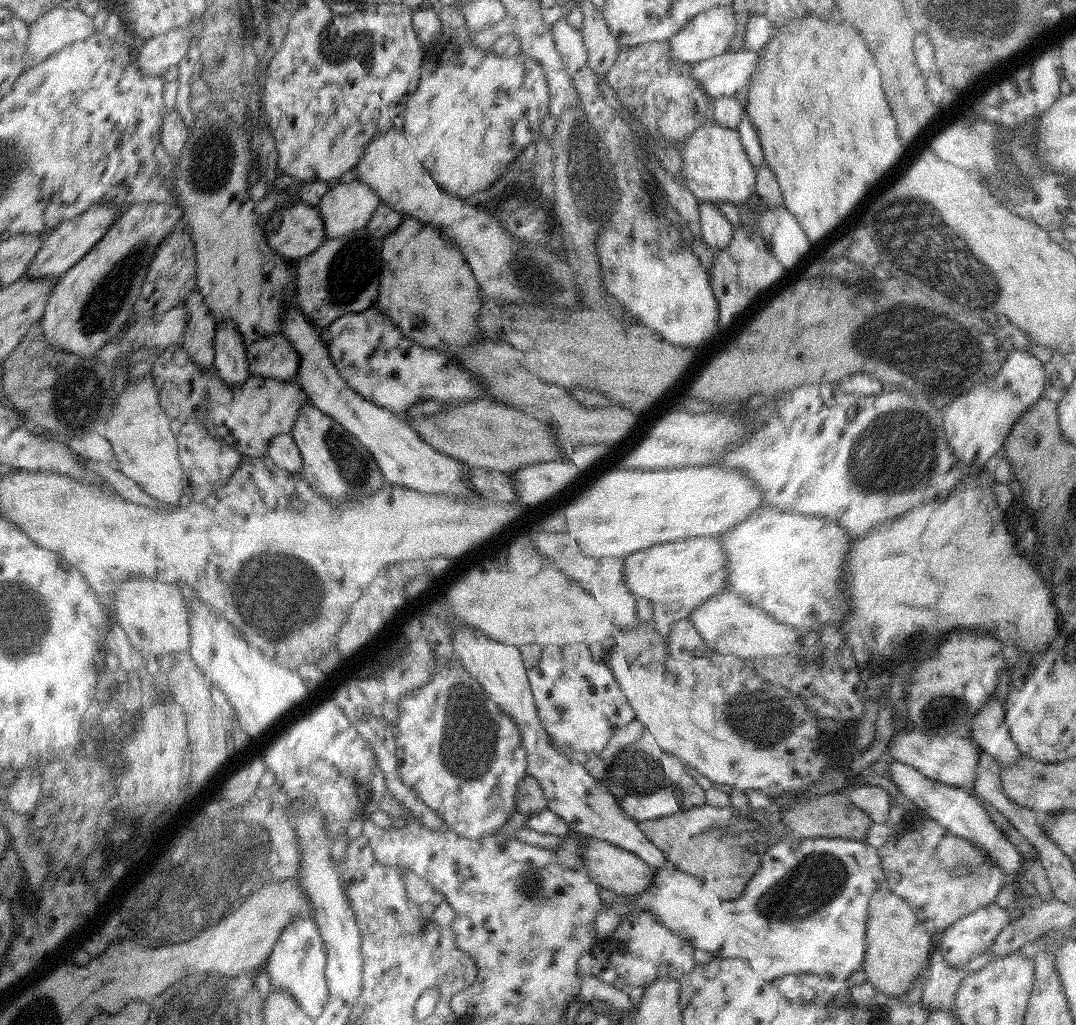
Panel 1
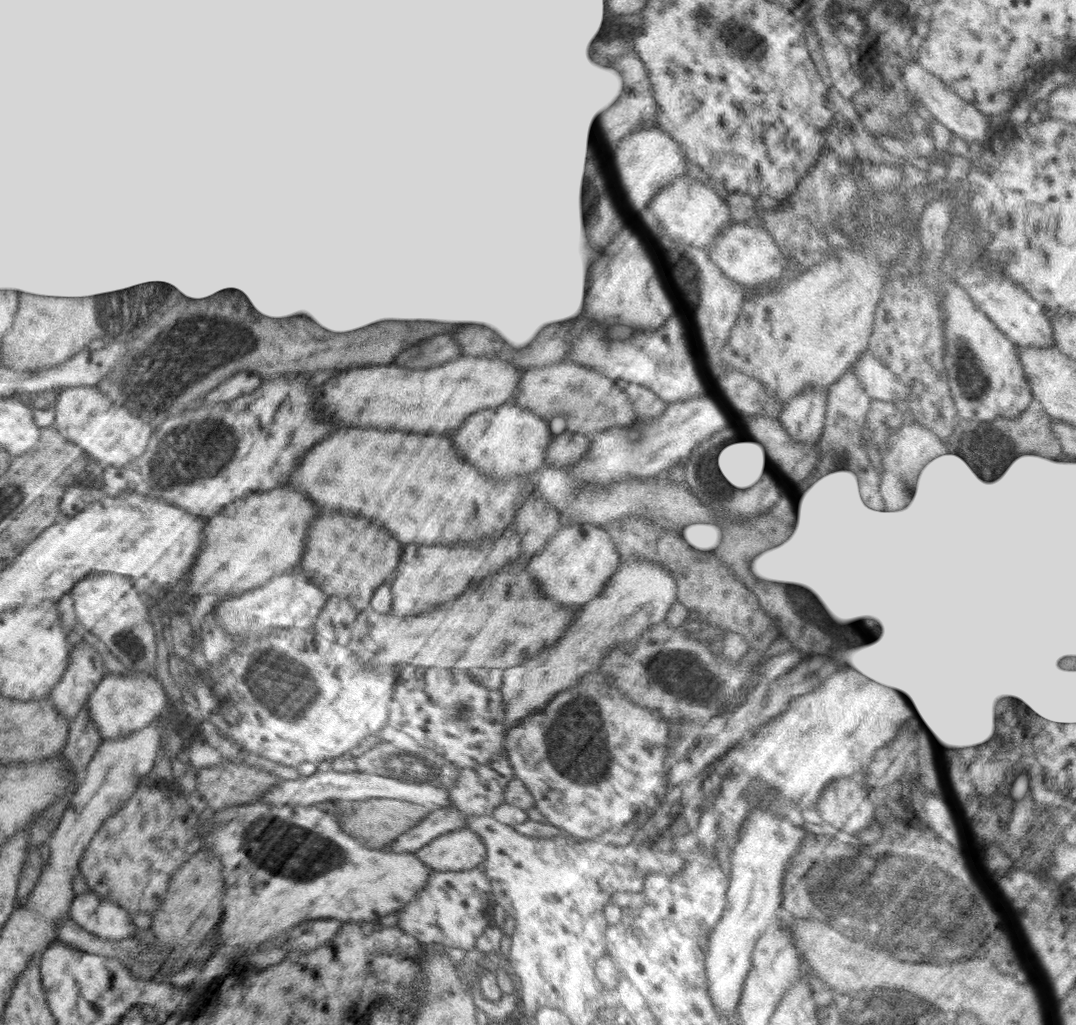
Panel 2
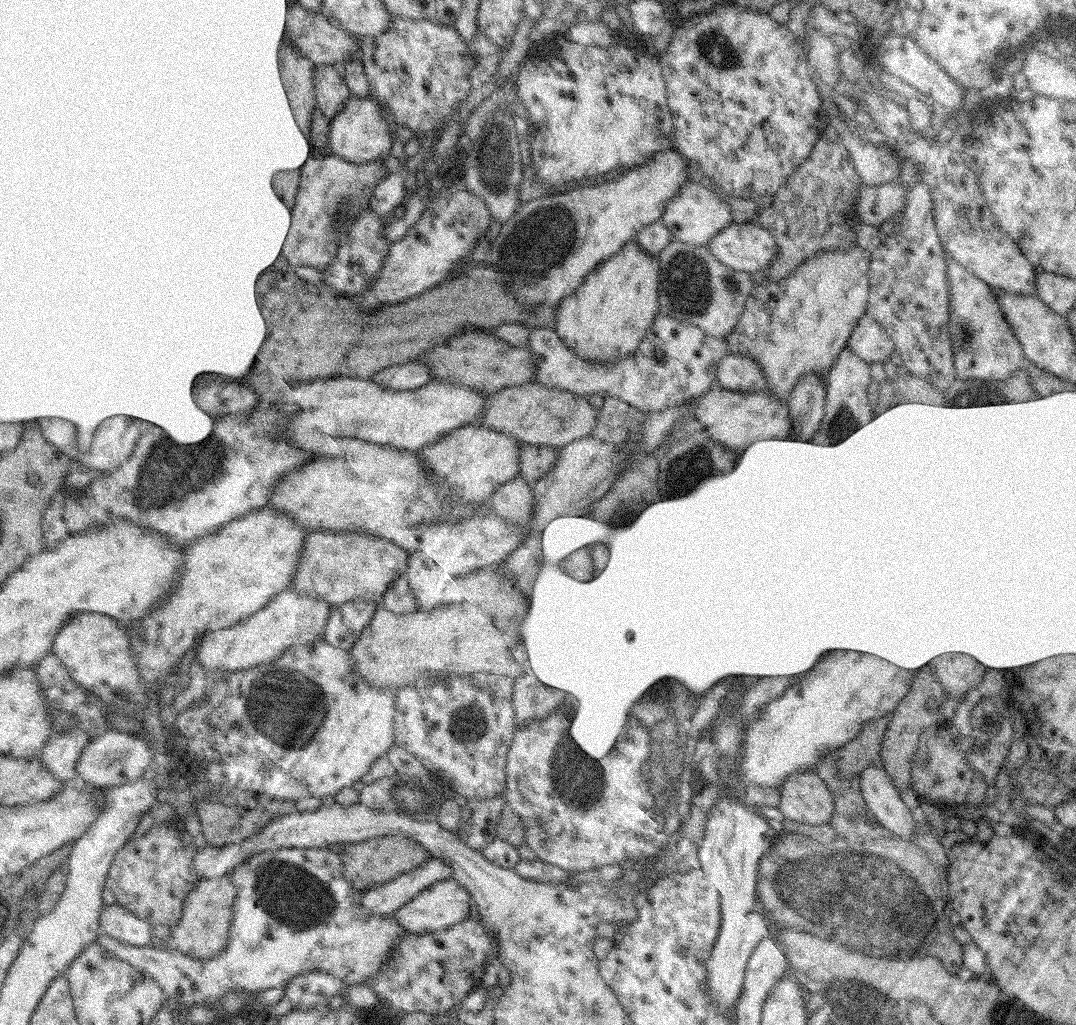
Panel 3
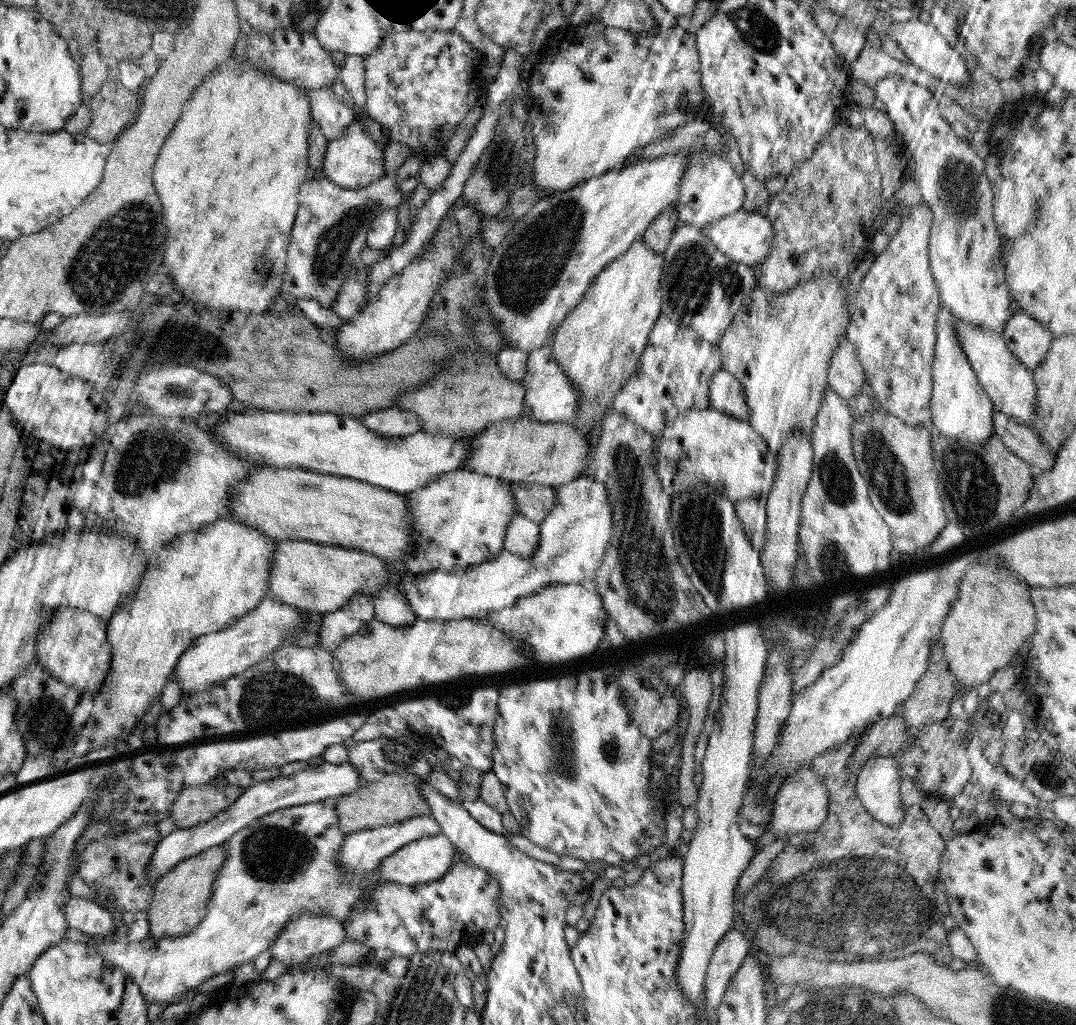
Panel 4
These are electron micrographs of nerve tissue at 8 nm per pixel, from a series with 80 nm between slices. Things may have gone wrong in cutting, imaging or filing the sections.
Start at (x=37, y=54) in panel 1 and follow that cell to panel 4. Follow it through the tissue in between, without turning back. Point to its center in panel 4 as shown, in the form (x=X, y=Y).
(x=1069, y=71)

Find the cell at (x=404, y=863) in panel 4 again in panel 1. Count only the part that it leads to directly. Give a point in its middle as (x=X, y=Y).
(x=609, y=867)

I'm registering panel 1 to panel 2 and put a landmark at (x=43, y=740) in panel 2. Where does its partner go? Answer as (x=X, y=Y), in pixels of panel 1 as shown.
(x=1037, y=794)

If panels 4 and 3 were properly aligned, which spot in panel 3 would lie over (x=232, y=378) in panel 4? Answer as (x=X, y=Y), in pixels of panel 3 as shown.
(x=255, y=378)

